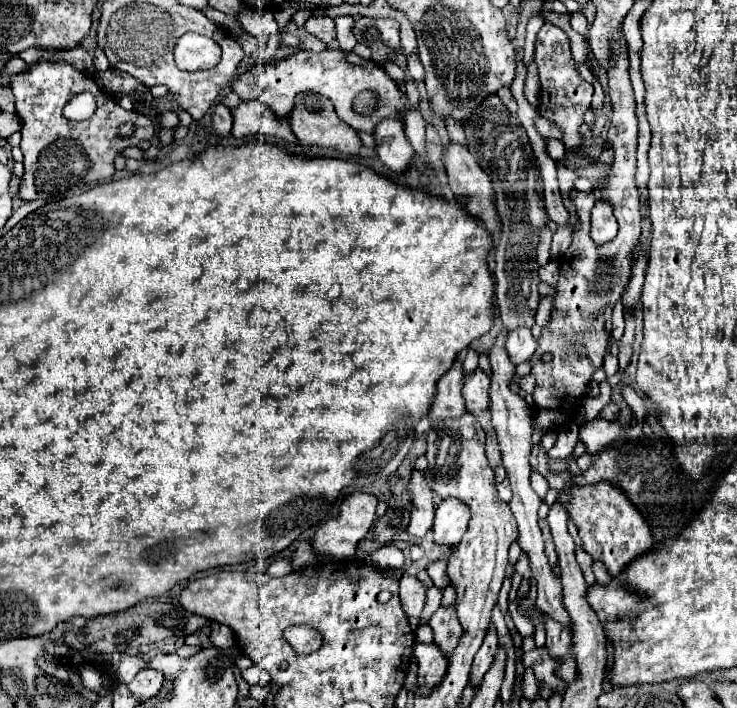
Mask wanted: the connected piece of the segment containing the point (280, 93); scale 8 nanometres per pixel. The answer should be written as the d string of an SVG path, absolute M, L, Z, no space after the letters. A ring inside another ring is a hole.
M323 50L323 52L295 52L289 58L279 60L275 66L273 64L261 64L261 66L251 66L247 72L237 76L233 82L233 90L239 94L241 100L261 100L265 102L279 118L285 118L291 108L293 108L293 98L299 92L317 92L317 94L328 98L335 106L337 116L343 116L347 124L351 124L357 132L369 132L373 134L373 128L377 120L383 116L403 116L407 106L419 106L419 90L413 80L407 82L407 94L403 94L397 88L397 82L391 80L383 68L379 66L359 66L347 62L347 52L343 50ZM373 90L375 96L379 96L377 106L373 108L371 114L359 112L353 108L353 100L365 92Z

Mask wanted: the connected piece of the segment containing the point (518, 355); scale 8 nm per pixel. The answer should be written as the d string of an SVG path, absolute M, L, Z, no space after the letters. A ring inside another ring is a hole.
M521 330L521 332L509 332L505 350L509 354L509 360L517 366L521 362L527 362L535 354L537 342L531 336L531 330Z

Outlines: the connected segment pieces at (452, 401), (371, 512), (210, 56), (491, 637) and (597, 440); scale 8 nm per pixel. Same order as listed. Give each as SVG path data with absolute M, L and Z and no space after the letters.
M457 360L455 366L445 376L441 376L441 380L437 382L437 396L429 412L431 426L435 426L437 422L445 418L459 418L465 414L465 402L461 396L463 378L465 376L461 368L461 360Z
M355 492L355 494L349 494L341 508L339 508L339 514L333 516L329 522L325 522L313 536L311 540L311 546L313 546L313 552L319 554L319 556L333 556L335 560L343 562L343 560L349 560L353 558L355 550L357 550L357 544L367 536L369 528L373 526L375 522L375 508L377 508L377 500L375 496L371 494L361 494L361 492Z
M187 32L183 34L173 48L175 64L179 70L195 72L215 68L221 60L221 48L213 38Z
M491 626L485 640L483 640L483 646L479 648L479 652L475 654L475 660L473 660L473 666L471 666L471 674L469 674L469 686L473 690L479 688L485 672L491 668L493 664L493 658L495 658L495 652L497 652L497 632L495 628Z
M595 418L583 424L579 438L587 444L587 454L597 454L603 446L619 440L619 438L639 438L641 426L621 426L619 422L607 422L603 418Z

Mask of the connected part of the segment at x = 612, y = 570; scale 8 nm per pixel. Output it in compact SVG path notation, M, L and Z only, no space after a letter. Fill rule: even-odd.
M587 484L575 486L569 494L561 494L557 504L565 506L569 520L577 526L579 538L583 540L583 550L593 556L593 560L601 560L607 566L611 578L617 578L633 560L653 550L653 536L645 518L617 492L617 488L609 484Z

